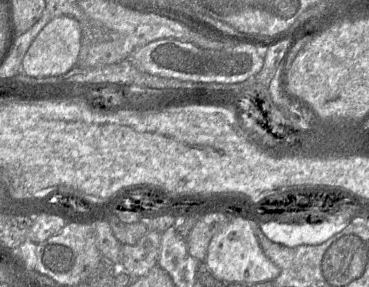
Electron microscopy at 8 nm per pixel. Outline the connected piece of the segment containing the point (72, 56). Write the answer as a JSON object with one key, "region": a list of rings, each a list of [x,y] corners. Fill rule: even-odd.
{"region":[[[69,16],[52,19],[37,35],[22,60],[22,74],[35,78],[54,77],[68,72],[78,64],[81,50],[81,25]]]}

